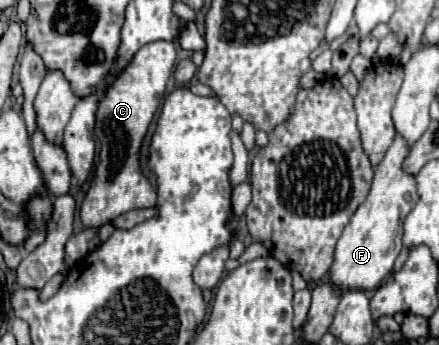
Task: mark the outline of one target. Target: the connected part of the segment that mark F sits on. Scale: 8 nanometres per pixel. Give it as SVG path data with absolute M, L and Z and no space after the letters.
M398 135L374 171L374 181L366 201L358 207L358 211L346 225L342 237L338 239L334 261L328 271L330 283L334 285L334 293L346 293L348 289L372 291L380 285L386 275L392 273L392 265L402 249L404 217L412 211L412 205L416 205L418 201L416 179L402 171L402 161L408 151L410 147Z

